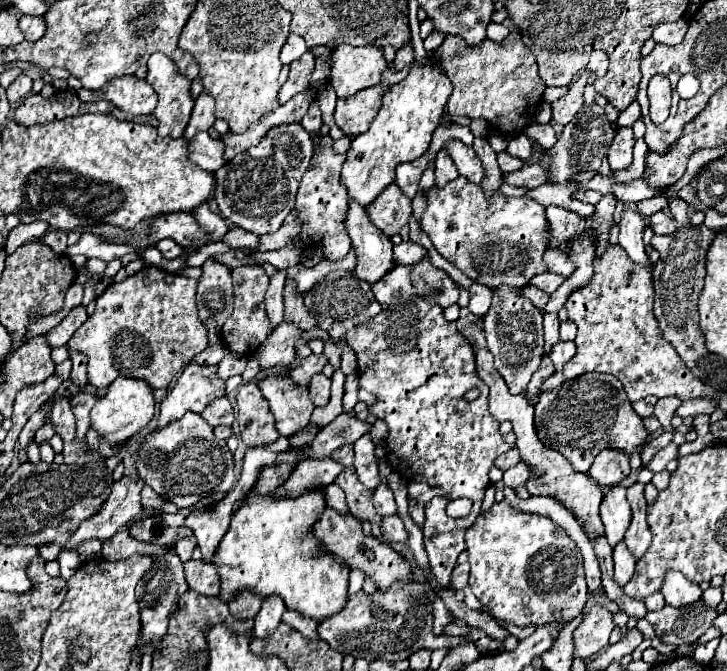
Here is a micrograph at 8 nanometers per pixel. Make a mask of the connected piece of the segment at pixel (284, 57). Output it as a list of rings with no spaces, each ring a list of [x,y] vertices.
[[[291,34],[281,49],[281,64],[289,66],[295,60],[295,56],[301,56],[305,50],[307,50],[305,40],[299,34]]]

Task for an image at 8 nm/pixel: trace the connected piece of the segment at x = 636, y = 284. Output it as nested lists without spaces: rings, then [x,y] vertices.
[[[609,246],[605,256],[595,258],[595,276],[589,286],[575,290],[567,304],[569,320],[577,324],[577,354],[563,366],[565,380],[573,380],[583,372],[605,372],[613,374],[623,382],[623,388],[629,396],[629,402],[637,402],[647,396],[677,396],[681,400],[703,396],[701,380],[697,380],[689,368],[683,364],[675,348],[663,338],[657,318],[653,314],[653,274],[645,270],[645,266],[637,266],[637,262],[629,262],[629,256],[621,246]]]

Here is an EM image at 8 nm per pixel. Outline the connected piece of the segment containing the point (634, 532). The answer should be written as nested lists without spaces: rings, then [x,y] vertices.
[[[635,482],[631,488],[627,488],[627,500],[633,510],[633,520],[625,534],[625,544],[637,558],[641,558],[645,554],[645,550],[649,548],[649,542],[651,542],[651,530],[647,526],[647,502],[643,496],[643,488],[645,486],[639,482]]]

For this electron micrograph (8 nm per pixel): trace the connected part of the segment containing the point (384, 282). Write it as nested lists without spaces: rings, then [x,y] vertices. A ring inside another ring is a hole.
[[[393,266],[377,286],[371,286],[377,302],[381,304],[381,312],[373,316],[369,322],[355,326],[349,336],[345,336],[347,344],[353,348],[357,356],[357,376],[359,386],[377,394],[379,402],[369,408],[371,414],[387,422],[389,436],[387,436],[387,458],[395,472],[399,474],[423,474],[427,484],[439,486],[449,492],[449,498],[435,496],[431,502],[425,504],[425,524],[423,524],[423,540],[425,552],[429,556],[431,572],[435,574],[437,582],[445,588],[449,586],[451,572],[457,564],[457,556],[465,550],[465,530],[473,526],[475,518],[481,512],[483,496],[489,486],[487,472],[491,470],[495,458],[509,448],[499,432],[499,422],[489,414],[487,408],[487,394],[489,388],[481,378],[477,378],[473,350],[465,346],[465,338],[457,330],[455,322],[447,322],[443,318],[443,308],[437,302],[429,302],[419,296],[411,284],[411,266]],[[471,388],[479,388],[481,396],[475,402],[465,402],[463,394]],[[455,498],[471,498],[473,508],[465,518],[449,518],[445,514],[445,506],[449,500]]]

